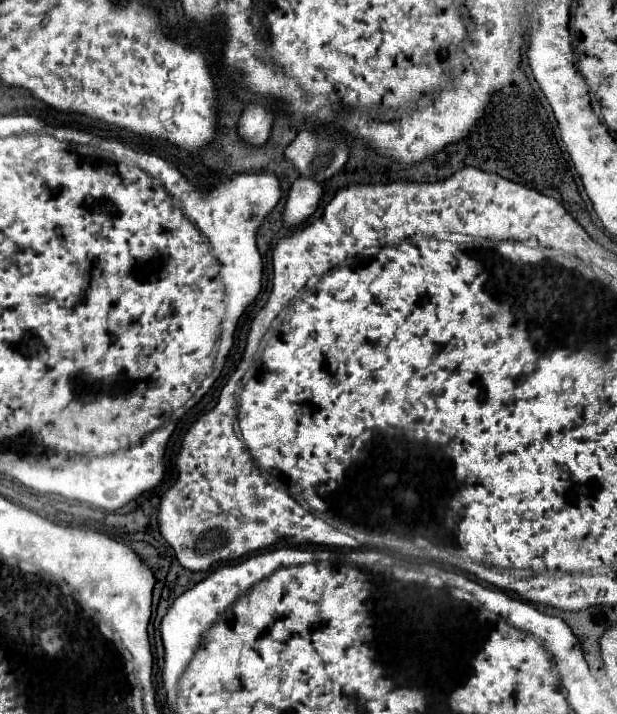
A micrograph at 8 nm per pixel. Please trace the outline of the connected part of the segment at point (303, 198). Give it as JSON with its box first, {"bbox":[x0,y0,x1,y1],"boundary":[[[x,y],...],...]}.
{"bbox":[283,178,323,228],"boundary":[[[297,178],[289,190],[285,210],[283,210],[283,224],[287,228],[295,228],[303,224],[319,206],[323,194],[323,184],[309,180],[309,178]]]}

